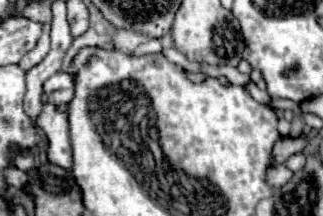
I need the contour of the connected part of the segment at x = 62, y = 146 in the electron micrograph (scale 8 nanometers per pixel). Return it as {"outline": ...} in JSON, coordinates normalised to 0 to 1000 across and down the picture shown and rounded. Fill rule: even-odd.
{"outline":[[[136,481],[111,574],[142,611],[149,741],[161,759],[198,778],[204,796],[217,796],[223,787],[223,685],[217,685],[217,639],[211,639],[204,519],[180,519],[180,500],[167,481]]]}

